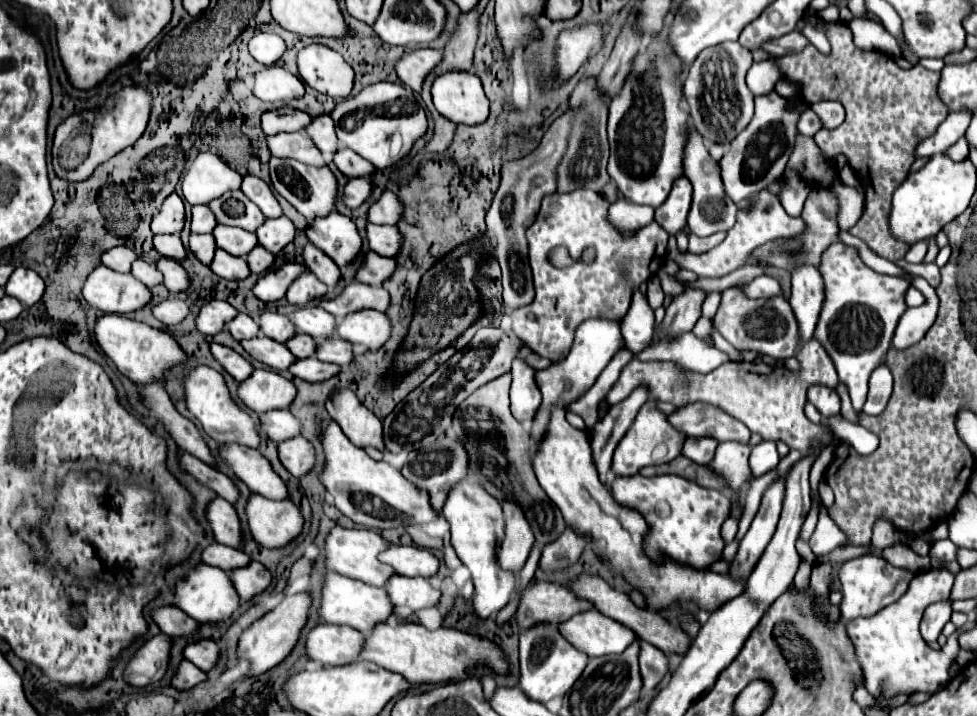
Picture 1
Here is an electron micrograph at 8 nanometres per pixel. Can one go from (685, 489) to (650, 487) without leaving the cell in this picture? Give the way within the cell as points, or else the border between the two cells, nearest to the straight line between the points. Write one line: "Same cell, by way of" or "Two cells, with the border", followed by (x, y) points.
Same cell, by way of (668, 488)

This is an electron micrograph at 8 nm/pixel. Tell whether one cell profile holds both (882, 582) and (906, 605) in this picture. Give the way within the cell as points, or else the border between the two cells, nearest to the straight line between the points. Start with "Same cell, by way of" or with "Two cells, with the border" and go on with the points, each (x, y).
Two cells, with the border (846, 623), (857, 618), (874, 616), (885, 606), (896, 602), (907, 591), (909, 582), (914, 578), (914, 573)

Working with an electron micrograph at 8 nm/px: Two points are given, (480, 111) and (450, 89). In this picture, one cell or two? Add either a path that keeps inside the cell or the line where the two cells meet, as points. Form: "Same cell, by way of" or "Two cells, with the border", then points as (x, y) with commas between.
Same cell, by way of (452, 92)

